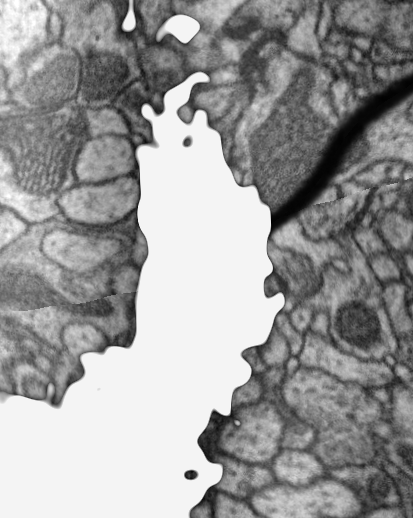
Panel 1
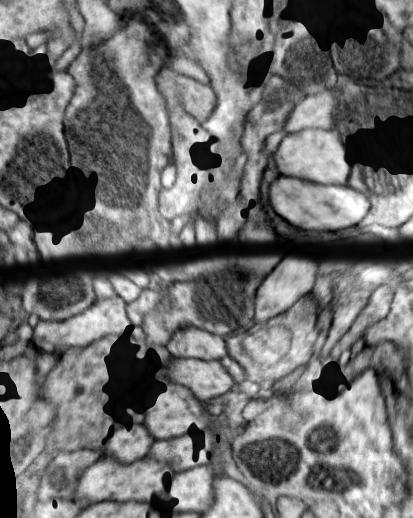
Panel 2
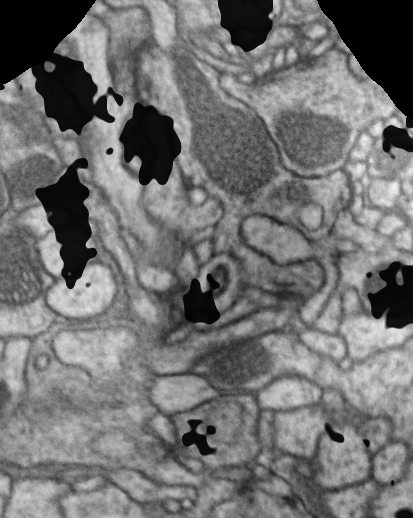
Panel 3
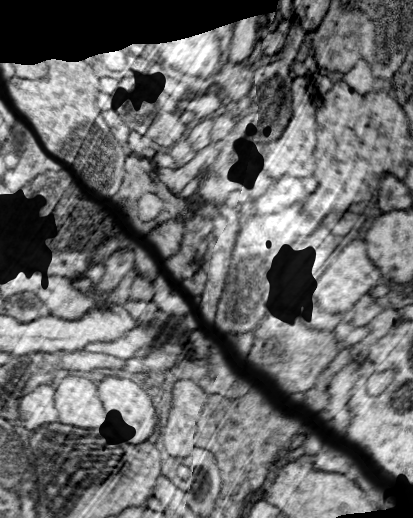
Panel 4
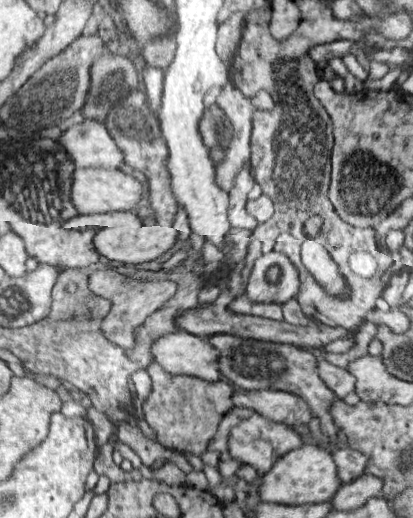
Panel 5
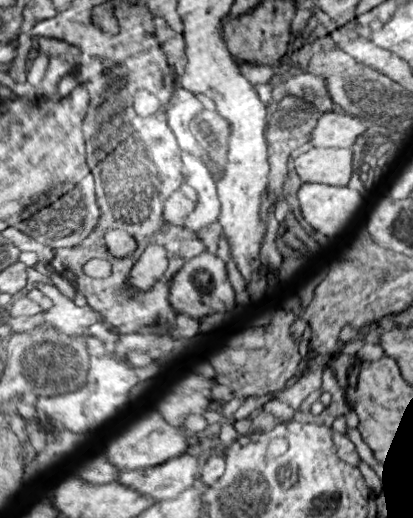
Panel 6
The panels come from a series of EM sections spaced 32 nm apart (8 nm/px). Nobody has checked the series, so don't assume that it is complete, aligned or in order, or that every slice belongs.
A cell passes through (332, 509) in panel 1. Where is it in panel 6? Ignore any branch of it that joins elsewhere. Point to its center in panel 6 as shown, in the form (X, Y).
(112, 506)

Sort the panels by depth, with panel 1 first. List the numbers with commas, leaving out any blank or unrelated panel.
1, 2, 3, 4, 5, 6

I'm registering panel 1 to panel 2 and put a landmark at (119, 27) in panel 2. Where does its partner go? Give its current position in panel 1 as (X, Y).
(285, 44)

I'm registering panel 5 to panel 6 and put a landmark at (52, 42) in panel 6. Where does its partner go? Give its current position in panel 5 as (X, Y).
(339, 46)

